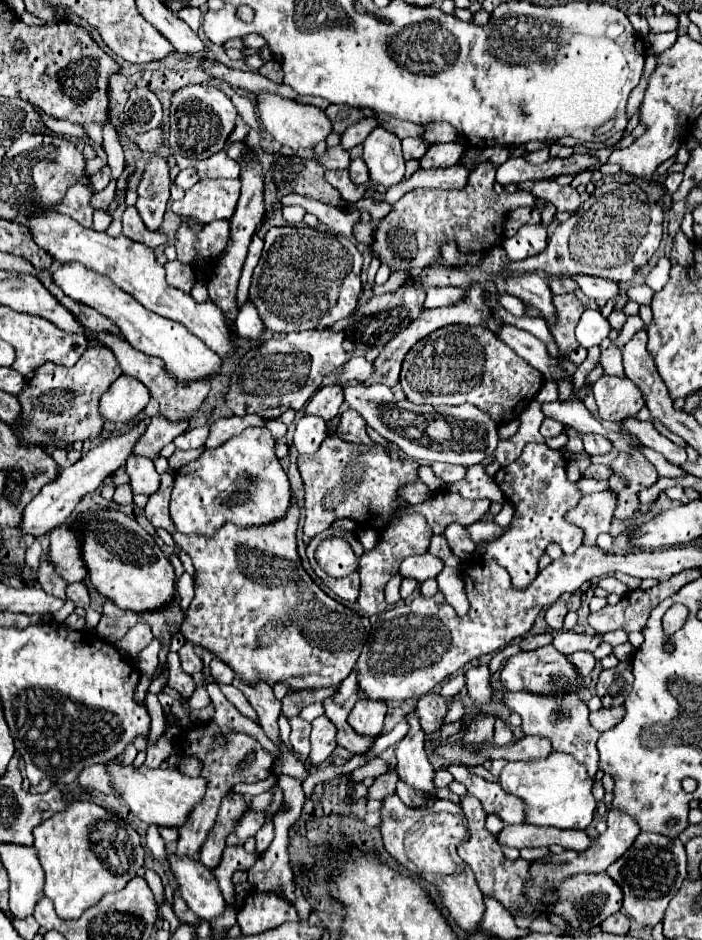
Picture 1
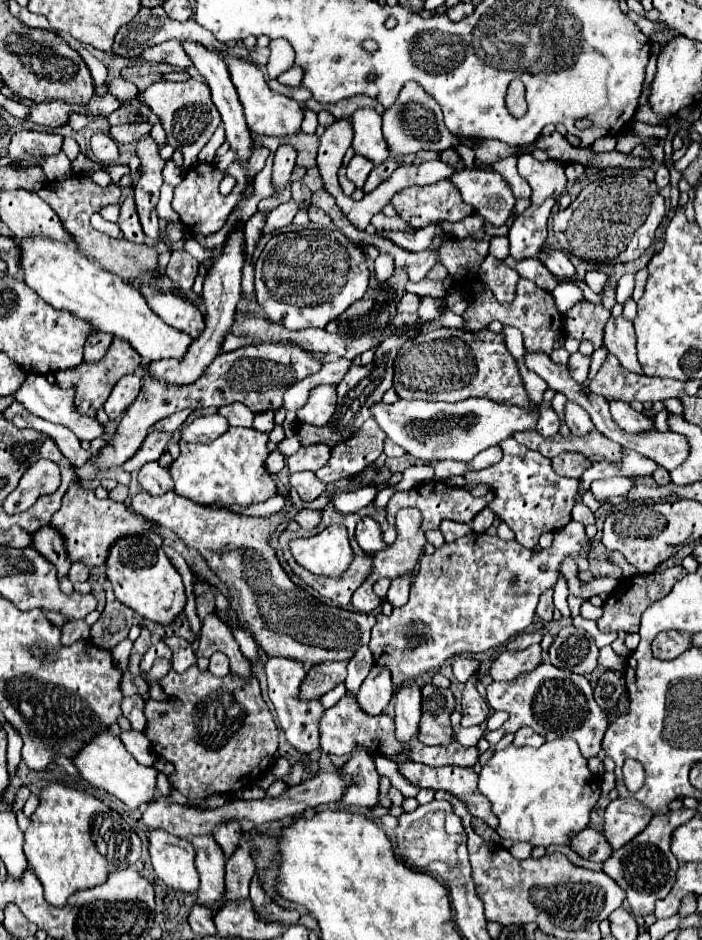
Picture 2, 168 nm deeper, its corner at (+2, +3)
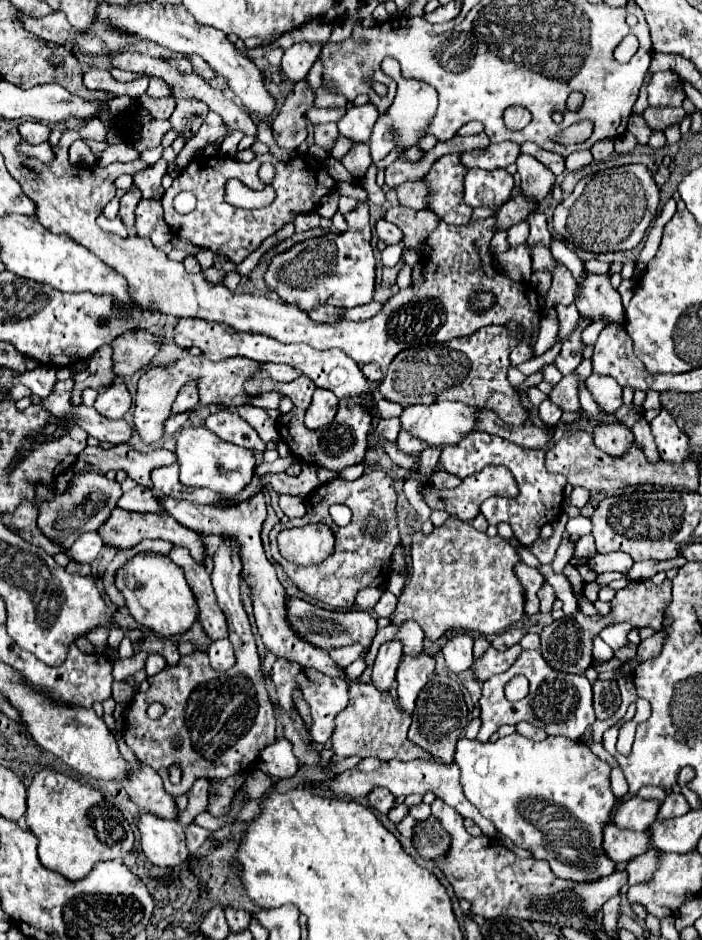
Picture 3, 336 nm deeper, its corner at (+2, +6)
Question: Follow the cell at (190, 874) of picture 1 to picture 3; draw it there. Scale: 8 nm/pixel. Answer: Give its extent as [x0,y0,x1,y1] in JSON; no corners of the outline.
[138,814,190,868]

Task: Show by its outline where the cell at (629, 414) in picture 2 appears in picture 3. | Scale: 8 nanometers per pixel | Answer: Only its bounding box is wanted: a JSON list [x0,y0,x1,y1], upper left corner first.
[586,374,622,414]

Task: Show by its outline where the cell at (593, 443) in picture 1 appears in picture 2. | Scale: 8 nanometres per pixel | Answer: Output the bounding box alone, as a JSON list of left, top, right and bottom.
[564,401,594,435]

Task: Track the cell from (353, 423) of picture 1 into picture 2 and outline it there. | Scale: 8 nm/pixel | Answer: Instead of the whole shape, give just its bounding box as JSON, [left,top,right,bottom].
[316,419,386,483]

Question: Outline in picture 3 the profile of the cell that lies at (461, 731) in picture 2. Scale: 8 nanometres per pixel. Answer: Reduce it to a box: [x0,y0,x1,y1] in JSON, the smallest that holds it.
[454,734,616,882]

